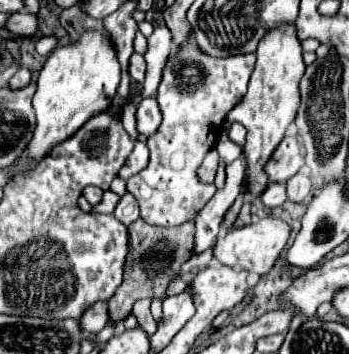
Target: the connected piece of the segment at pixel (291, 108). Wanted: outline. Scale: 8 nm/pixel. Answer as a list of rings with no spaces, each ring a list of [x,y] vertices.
[[[283,23],[283,27],[275,27],[275,31],[269,31],[261,39],[261,43],[257,47],[257,63],[255,63],[255,71],[249,81],[249,89],[247,89],[245,97],[233,107],[233,111],[228,113],[223,123],[225,129],[234,122],[245,125],[245,129],[247,129],[249,145],[245,143],[245,153],[247,153],[249,169],[247,169],[245,181],[249,187],[249,195],[253,199],[259,197],[267,185],[267,175],[263,171],[267,159],[271,157],[275,147],[281,143],[287,127],[291,125],[291,121],[297,115],[299,79],[303,77],[303,73],[305,73],[305,63],[301,57],[301,43],[297,39],[295,23]]]

